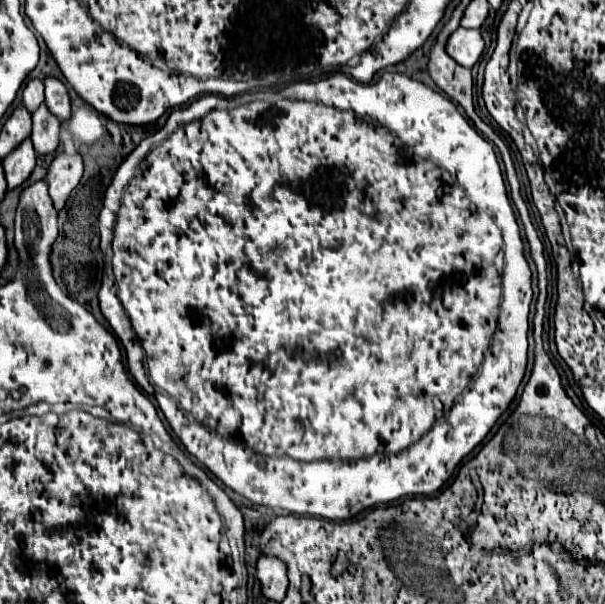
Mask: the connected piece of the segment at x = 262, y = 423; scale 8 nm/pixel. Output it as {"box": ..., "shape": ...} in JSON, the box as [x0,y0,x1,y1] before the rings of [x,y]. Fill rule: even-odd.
{"box":[98,73,534,521],"shape":[[[333,73],[331,76],[322,79],[322,81],[302,81],[302,83],[294,83],[290,87],[286,87],[286,89],[280,89],[280,91],[268,91],[268,93],[258,91],[258,93],[244,93],[244,95],[234,95],[234,97],[204,95],[198,101],[190,103],[188,107],[172,111],[172,115],[168,117],[166,125],[160,129],[160,135],[152,135],[152,137],[144,139],[126,157],[116,170],[112,185],[106,189],[98,221],[99,230],[101,230],[100,250],[106,263],[109,261],[110,265],[112,265],[112,269],[104,269],[104,279],[102,279],[102,287],[100,287],[100,293],[98,293],[100,309],[102,309],[102,315],[106,317],[106,321],[110,323],[112,331],[118,335],[124,351],[126,351],[126,359],[128,359],[128,367],[130,367],[132,377],[146,393],[154,395],[154,399],[156,399],[158,407],[164,413],[164,417],[168,419],[172,431],[178,435],[178,439],[188,449],[188,453],[192,453],[203,466],[206,465],[208,470],[226,487],[234,489],[238,495],[250,499],[252,503],[266,505],[266,507],[280,507],[280,509],[286,509],[286,511],[298,513],[298,515],[320,517],[330,519],[330,521],[348,521],[348,519],[356,517],[358,513],[362,513],[364,509],[374,507],[374,505],[386,505],[386,503],[398,501],[400,497],[406,497],[406,495],[430,495],[430,493],[436,493],[452,477],[452,473],[460,465],[460,461],[468,453],[472,453],[478,443],[482,443],[486,439],[486,435],[492,431],[492,427],[496,425],[500,415],[514,401],[514,397],[518,393],[518,387],[522,383],[522,377],[526,373],[526,363],[528,363],[528,315],[530,315],[530,303],[532,303],[532,295],[534,295],[532,293],[532,281],[530,281],[532,273],[530,273],[530,267],[528,267],[526,257],[524,257],[524,243],[522,243],[522,237],[520,237],[520,227],[516,223],[510,199],[506,195],[504,177],[502,177],[494,147],[468,123],[468,119],[458,111],[458,107],[446,95],[442,95],[442,93],[438,93],[438,91],[426,87],[424,83],[414,81],[414,79],[406,77],[406,75],[384,73],[384,77],[380,77],[376,83],[356,83],[352,77],[344,73]],[[398,137],[408,147],[412,147],[416,155],[406,155],[406,149],[402,147],[402,143],[398,143]],[[502,255],[506,259],[506,271],[502,271],[504,269]],[[124,313],[126,313],[126,317],[130,321],[130,331],[124,331]],[[438,421],[440,421],[440,429],[432,429],[434,423],[438,423]]]}

